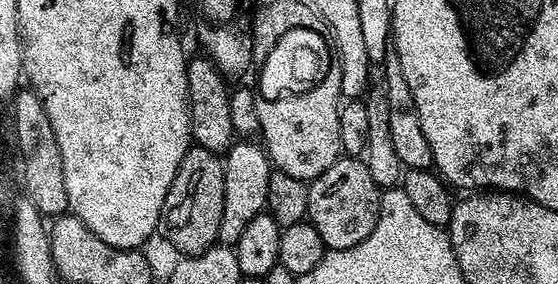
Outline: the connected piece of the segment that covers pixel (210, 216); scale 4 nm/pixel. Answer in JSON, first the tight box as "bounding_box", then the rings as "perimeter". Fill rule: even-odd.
{"bounding_box":[160,144,225,256],"perimeter":[[[193,144],[171,180],[171,188],[163,200],[160,229],[181,256],[202,254],[217,242],[219,220],[223,220],[223,184],[225,164],[207,148]]]}

